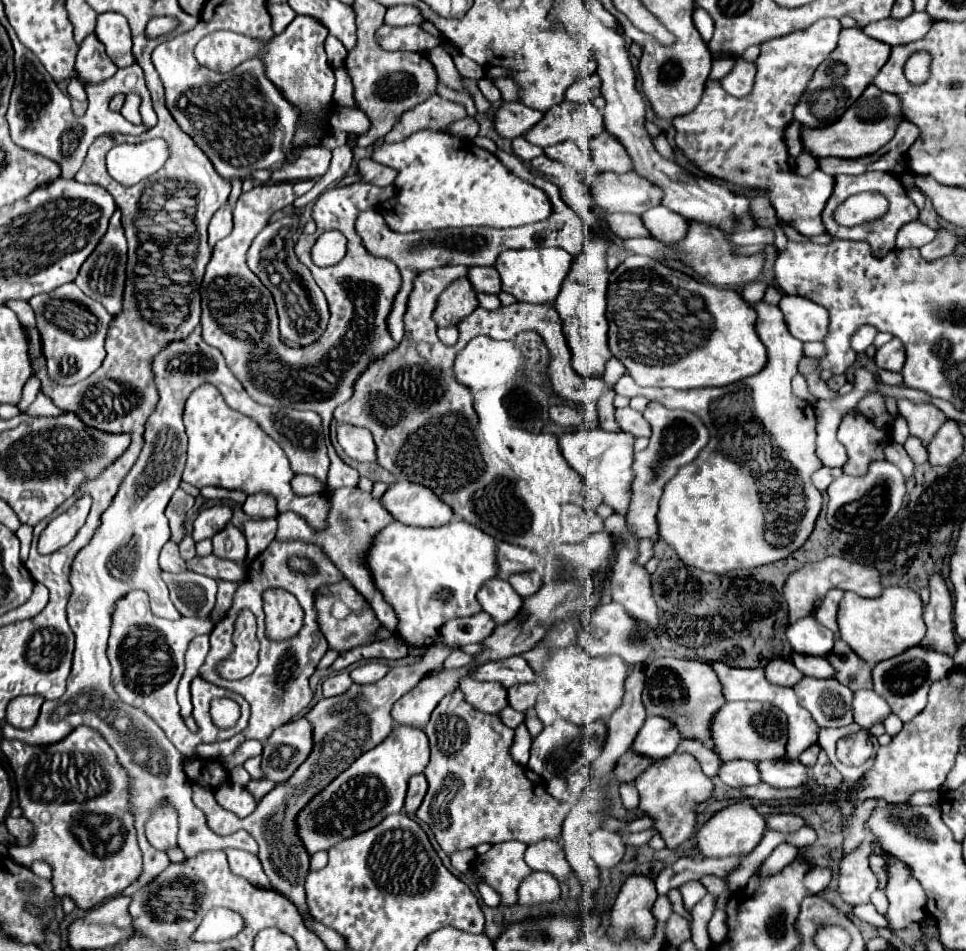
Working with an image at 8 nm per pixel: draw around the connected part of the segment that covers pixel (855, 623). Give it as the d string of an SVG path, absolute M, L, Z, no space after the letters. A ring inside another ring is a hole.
M886 585L882 589L882 595L874 599L858 597L856 593L844 593L838 611L838 625L842 641L846 641L854 653L858 653L870 665L916 647L926 633L920 595L914 589L902 585Z

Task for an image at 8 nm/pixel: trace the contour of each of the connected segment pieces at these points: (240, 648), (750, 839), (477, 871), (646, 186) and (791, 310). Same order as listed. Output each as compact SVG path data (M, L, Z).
M247 609L241 611L234 627L234 653L218 665L218 673L226 679L246 677L258 665L257 624L253 613Z
M748 801L734 803L726 809L718 811L716 815L712 815L712 819L704 827L700 827L700 831L698 831L698 849L704 857L748 855L762 841L764 831L766 831L764 817Z
M506 841L492 845L488 853L478 855L472 869L474 883L486 883L500 895L500 905L512 907L518 903L518 887L532 873L524 861L526 845Z
M602 173L592 187L592 199L606 213L642 215L650 207L660 205L662 191L638 173Z
M784 295L780 301L790 333L800 341L824 341L828 333L828 313L806 297Z

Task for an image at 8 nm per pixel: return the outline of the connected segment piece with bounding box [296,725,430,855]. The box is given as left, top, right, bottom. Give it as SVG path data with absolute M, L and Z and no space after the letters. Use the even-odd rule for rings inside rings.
M396 725L380 745L358 757L298 813L296 833L308 855L328 851L338 841L364 833L376 827L384 817L402 811L408 779L426 769L428 757L430 747L426 733L422 729Z

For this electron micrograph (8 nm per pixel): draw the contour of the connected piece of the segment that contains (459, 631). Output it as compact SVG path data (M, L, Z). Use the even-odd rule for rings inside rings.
M480 611L470 617L456 617L446 621L446 625L442 627L442 635L448 645L464 647L470 643L482 643L486 637L492 635L494 627L494 619L488 613Z

